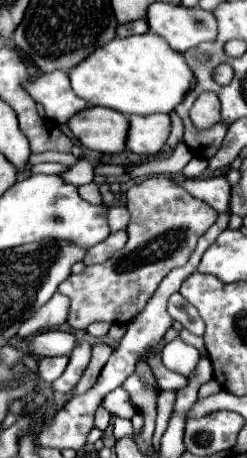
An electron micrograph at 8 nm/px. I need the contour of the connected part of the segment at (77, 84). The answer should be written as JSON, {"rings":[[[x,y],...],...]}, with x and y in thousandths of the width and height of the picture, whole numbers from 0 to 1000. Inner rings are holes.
{"rings":[[[591,70],[567,79],[518,79],[518,83],[462,83],[445,87],[429,100],[389,105],[356,127],[340,127],[324,140],[308,140],[300,148],[275,153],[283,179],[300,201],[389,231],[429,231],[453,240],[478,240],[494,249],[632,249],[632,245],[696,245],[737,218],[745,205],[761,205],[785,188],[785,170],[777,157],[761,148],[761,140],[745,135],[729,114],[704,114],[648,79]]]}

